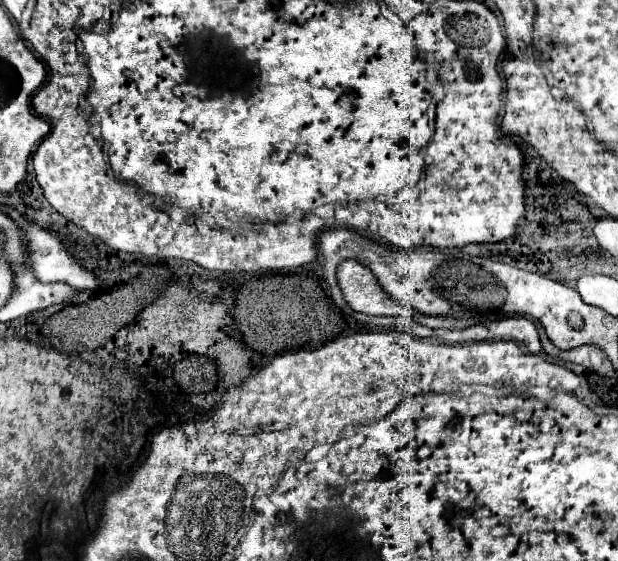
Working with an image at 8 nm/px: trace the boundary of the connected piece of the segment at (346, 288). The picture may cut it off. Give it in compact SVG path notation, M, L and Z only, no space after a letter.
M354 259L342 261L336 271L338 287L344 293L346 303L356 311L364 315L406 315L406 307L400 307L398 303L392 303L384 291L380 291L380 285L376 283L374 275Z

